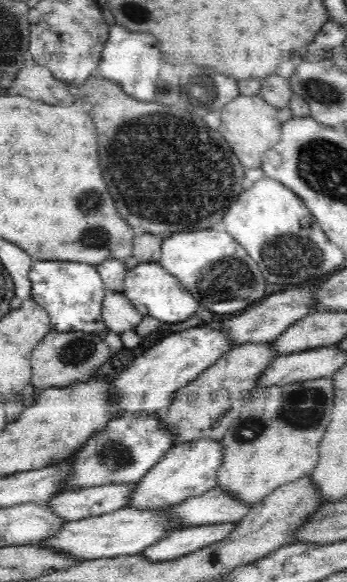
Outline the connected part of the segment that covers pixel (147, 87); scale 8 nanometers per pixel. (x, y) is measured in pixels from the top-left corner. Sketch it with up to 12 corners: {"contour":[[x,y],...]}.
{"contour":[[111,23],[97,73],[154,101],[159,41]]}

